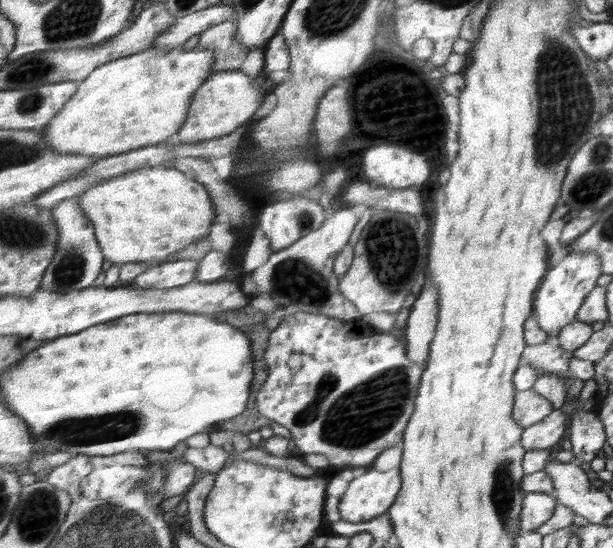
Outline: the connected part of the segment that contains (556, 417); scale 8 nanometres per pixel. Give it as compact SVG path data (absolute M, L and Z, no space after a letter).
M554 409L546 418L536 422L532 427L526 428L521 436L522 445L526 451L551 449L563 440L564 432L568 428L568 420L572 422L574 412L565 414Z

